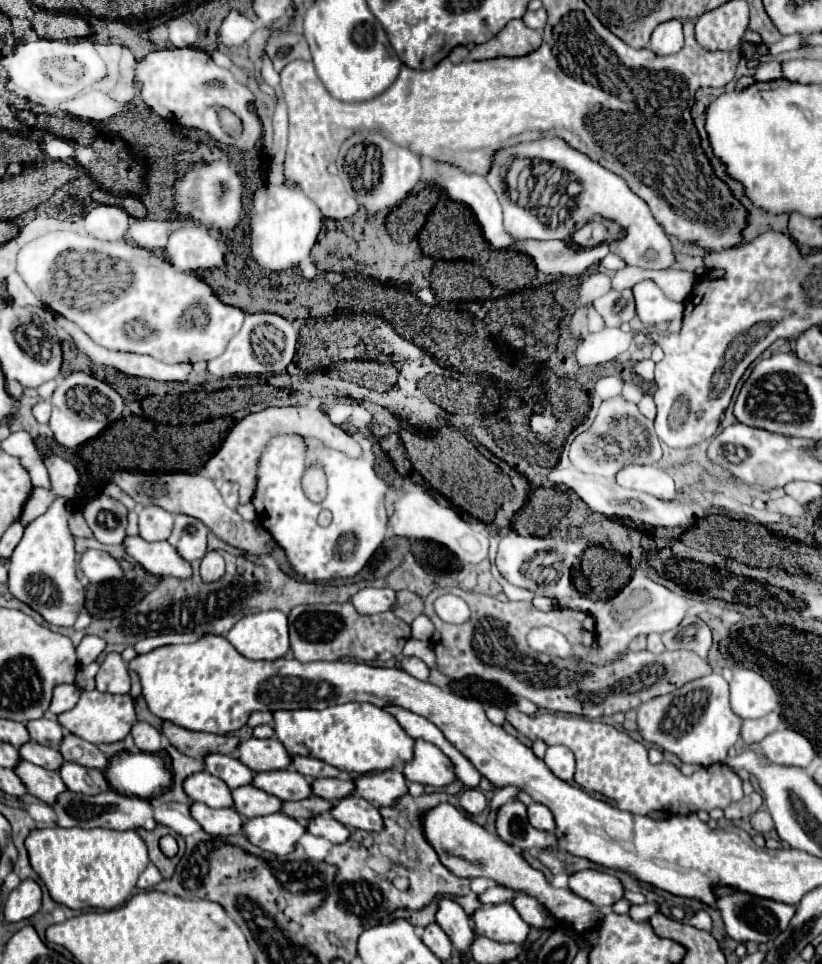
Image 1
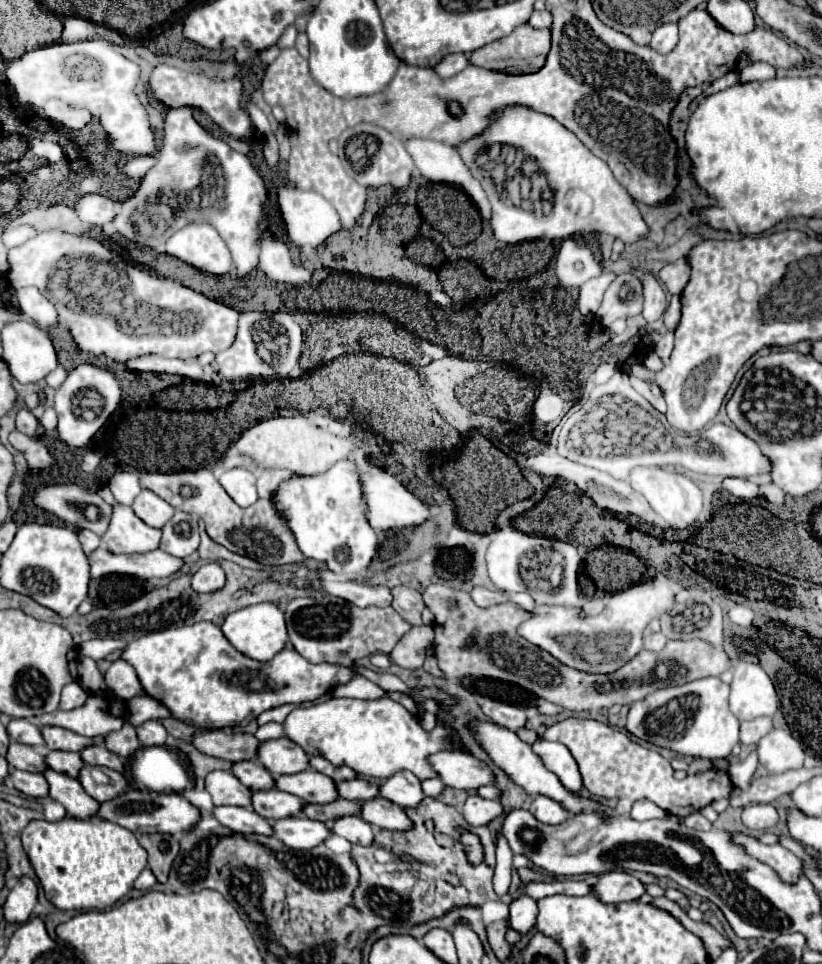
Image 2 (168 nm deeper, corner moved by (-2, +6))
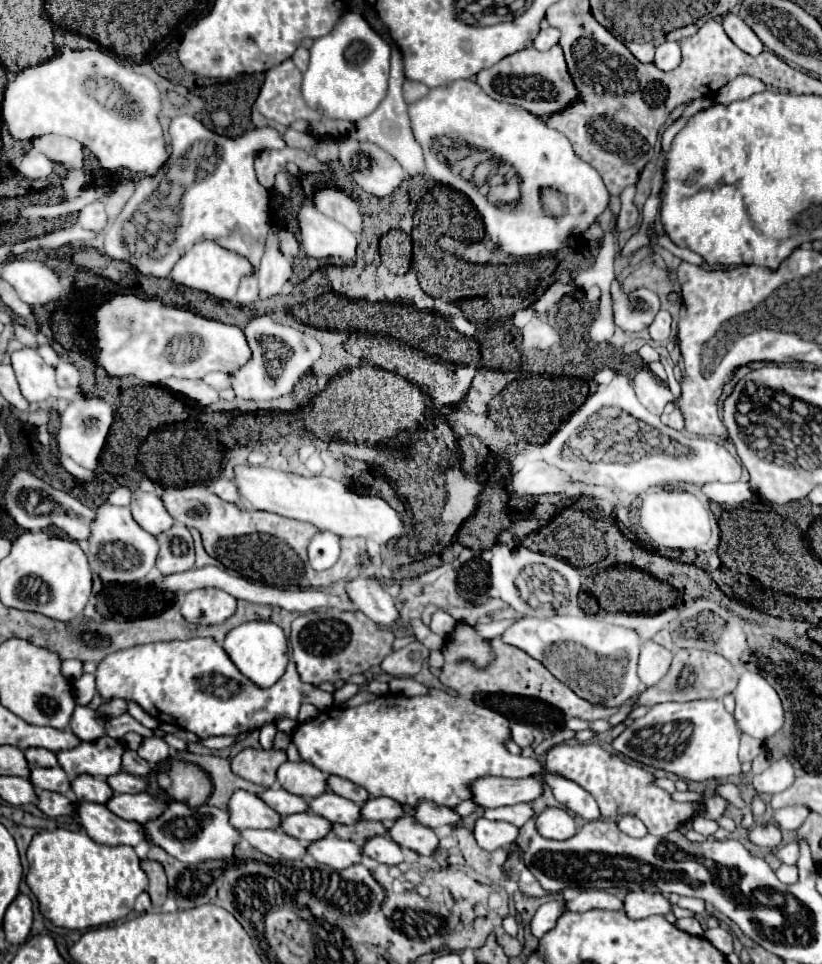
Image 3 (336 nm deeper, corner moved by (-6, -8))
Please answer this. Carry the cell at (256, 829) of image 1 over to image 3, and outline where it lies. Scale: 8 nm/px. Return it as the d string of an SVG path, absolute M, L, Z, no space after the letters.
M327 835L325 839L319 839L317 843L307 845L309 855L317 859L319 863L325 863L333 869L347 869L361 861L363 853L361 847L353 841L343 841L337 835Z

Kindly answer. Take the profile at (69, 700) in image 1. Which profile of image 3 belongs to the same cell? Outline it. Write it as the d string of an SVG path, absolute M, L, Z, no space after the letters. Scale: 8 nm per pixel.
M75 707L73 719L71 719L71 731L81 741L97 741L105 735L103 721L97 717L97 713L89 707Z

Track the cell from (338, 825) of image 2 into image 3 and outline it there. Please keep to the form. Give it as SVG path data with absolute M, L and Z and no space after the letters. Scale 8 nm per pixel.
M377 835L377 837L369 839L363 845L363 855L371 857L379 863L387 863L387 865L399 865L405 861L401 847L389 835Z

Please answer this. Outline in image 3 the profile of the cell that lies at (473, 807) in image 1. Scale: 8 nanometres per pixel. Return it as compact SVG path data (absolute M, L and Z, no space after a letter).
M485 817L475 823L475 839L485 851L495 851L511 845L519 835L519 829L505 821L489 821Z

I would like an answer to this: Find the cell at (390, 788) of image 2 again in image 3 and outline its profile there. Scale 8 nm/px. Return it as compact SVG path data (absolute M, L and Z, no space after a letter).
M421 801L421 805L415 807L415 811L417 811L417 815L415 815L417 821L425 823L431 829L439 829L441 825L453 825L453 827L457 827L463 821L463 817L455 809L441 807L437 803L425 803L425 801Z

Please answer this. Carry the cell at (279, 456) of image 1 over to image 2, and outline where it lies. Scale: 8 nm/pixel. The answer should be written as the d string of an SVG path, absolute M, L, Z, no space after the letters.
M339 461L329 469L329 479L289 477L279 483L273 505L293 531L301 553L325 563L333 573L365 575L377 551L377 533L367 521L367 501L355 461Z

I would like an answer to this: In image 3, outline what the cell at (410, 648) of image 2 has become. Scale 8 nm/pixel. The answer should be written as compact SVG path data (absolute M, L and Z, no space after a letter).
M409 643L407 647L393 651L381 661L381 669L393 677L413 677L419 673L423 659L429 655L429 649L421 643Z

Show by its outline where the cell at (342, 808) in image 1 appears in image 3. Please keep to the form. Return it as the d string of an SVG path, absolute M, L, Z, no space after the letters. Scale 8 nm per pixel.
M403 815L389 829L389 837L403 849L417 851L419 855L431 855L439 847L439 837L433 829L421 825L415 817Z

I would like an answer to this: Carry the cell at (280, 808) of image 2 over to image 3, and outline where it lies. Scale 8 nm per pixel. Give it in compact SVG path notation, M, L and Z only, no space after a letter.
M297 813L297 815L287 815L281 821L281 829L299 839L299 841L307 841L307 843L315 843L323 837L327 837L331 833L331 823L325 817L319 817L315 813Z

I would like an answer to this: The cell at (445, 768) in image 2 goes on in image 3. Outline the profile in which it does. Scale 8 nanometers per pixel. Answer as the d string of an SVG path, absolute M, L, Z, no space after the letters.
M485 777L473 783L473 801L485 807L503 807L523 801L535 801L543 795L543 785L537 777L525 779L505 779L505 777Z

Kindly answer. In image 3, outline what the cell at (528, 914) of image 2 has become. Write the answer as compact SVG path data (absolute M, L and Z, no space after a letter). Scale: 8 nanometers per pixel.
M563 899L549 901L549 903L541 905L541 907L537 909L533 921L529 923L529 925L531 925L531 933L533 933L535 937L543 937L547 931L551 931L551 929L557 925L559 917L561 917L565 911L567 911L567 907L565 907L565 901L563 901Z

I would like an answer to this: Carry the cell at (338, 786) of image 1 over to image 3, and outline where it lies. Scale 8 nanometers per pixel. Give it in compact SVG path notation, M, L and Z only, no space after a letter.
M371 797L365 805L361 805L361 817L371 821L381 821L385 825L395 823L403 815L403 805L389 797Z

